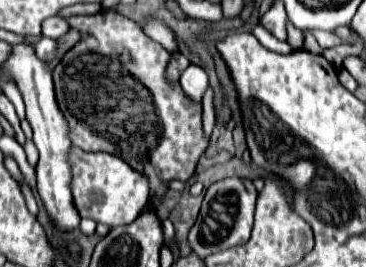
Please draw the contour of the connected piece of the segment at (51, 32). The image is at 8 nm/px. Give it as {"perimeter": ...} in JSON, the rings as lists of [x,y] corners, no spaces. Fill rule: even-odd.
{"perimeter":[[[52,16],[52,18],[46,18],[44,24],[42,24],[42,36],[48,36],[48,38],[60,38],[68,32],[68,22],[66,18],[62,16]]]}

